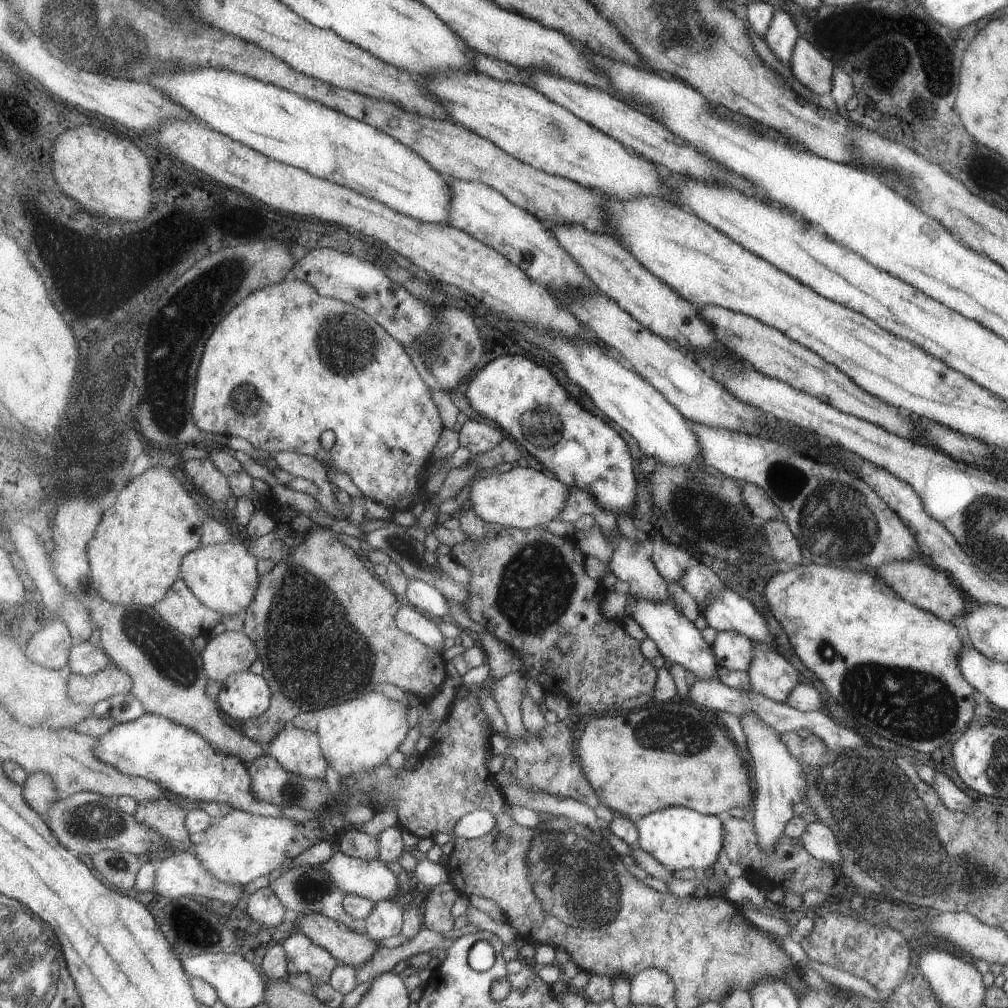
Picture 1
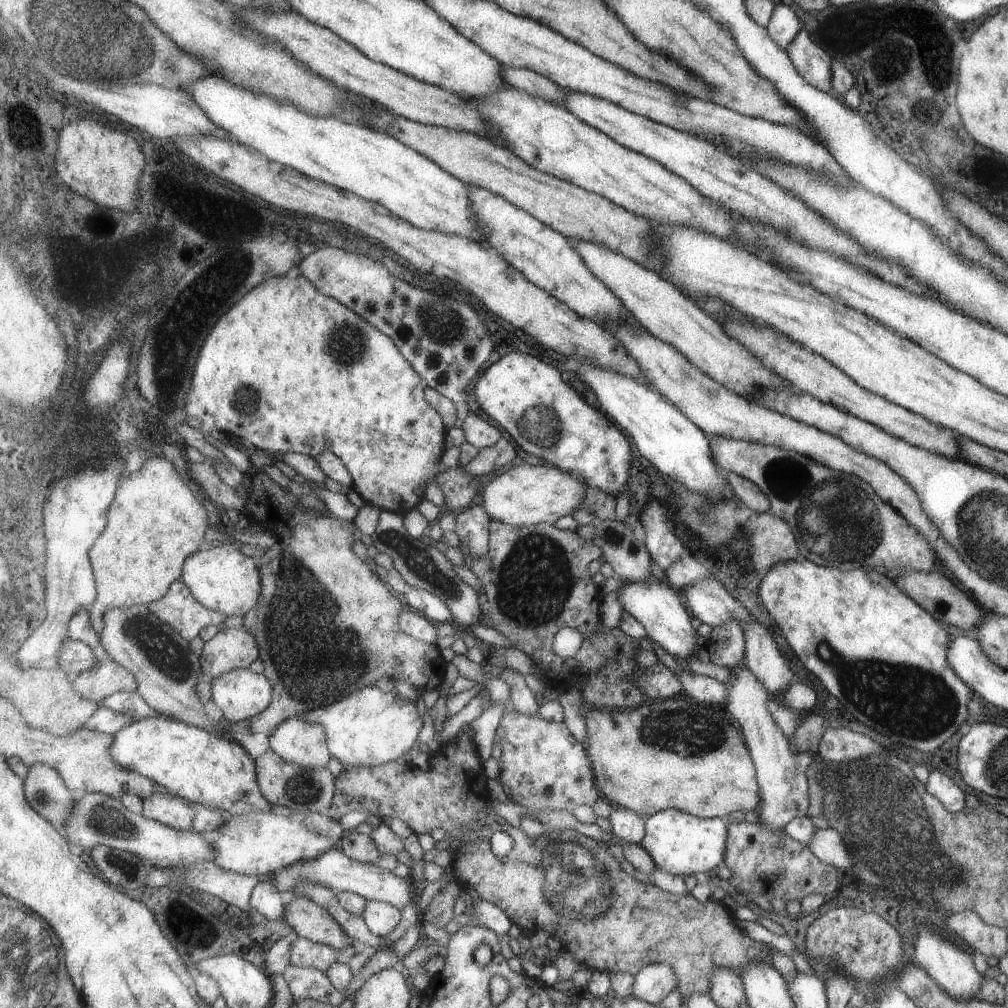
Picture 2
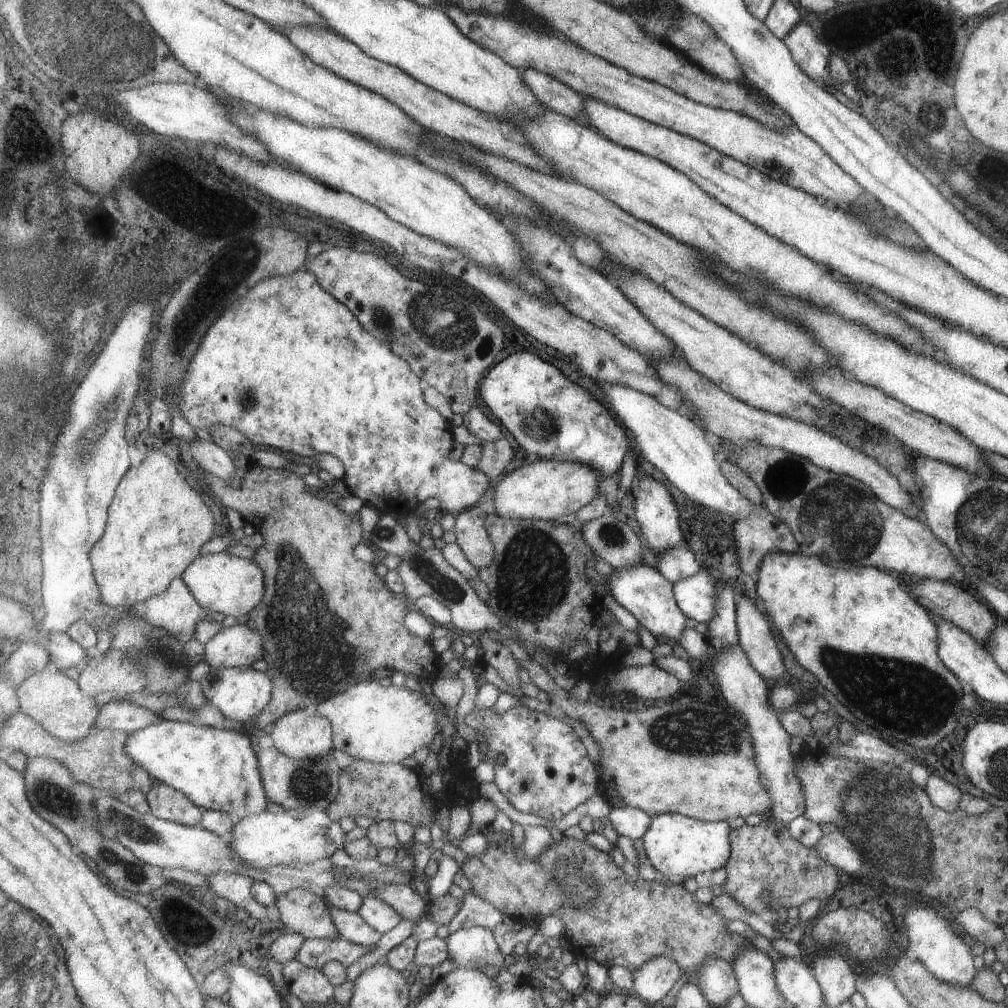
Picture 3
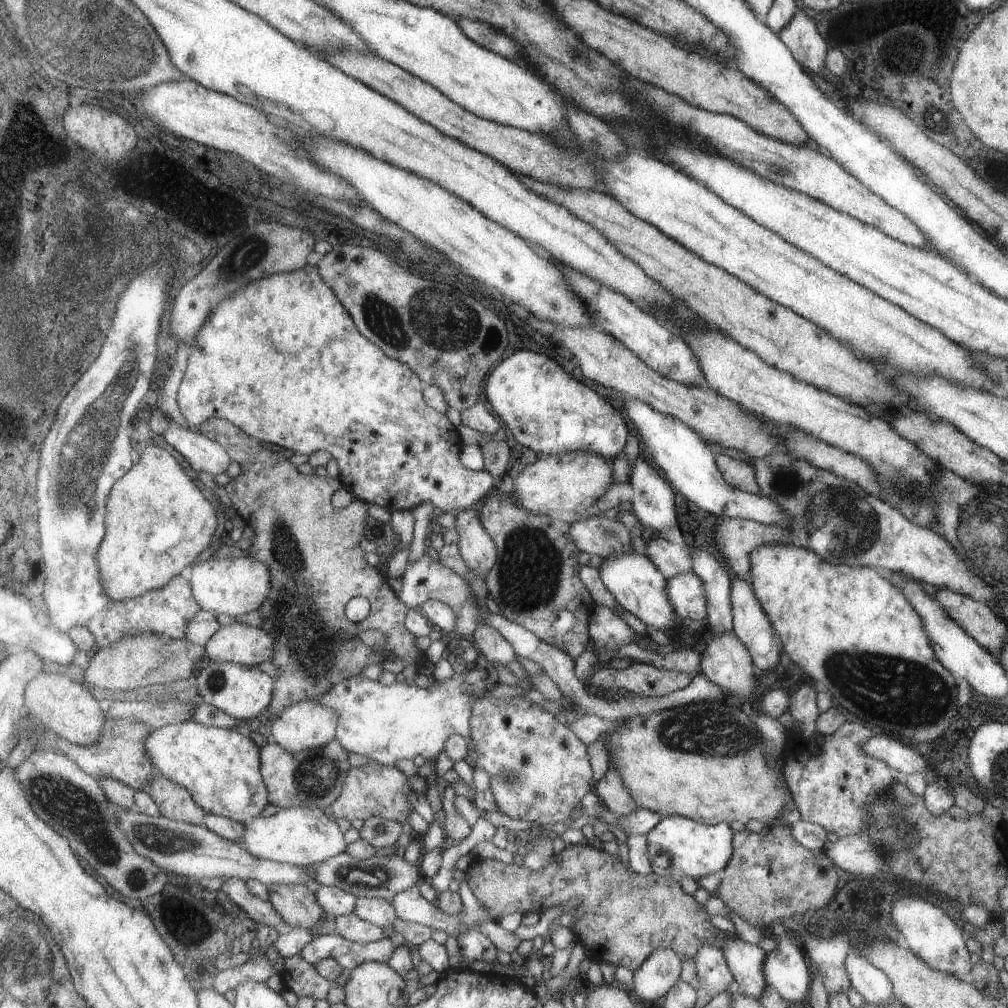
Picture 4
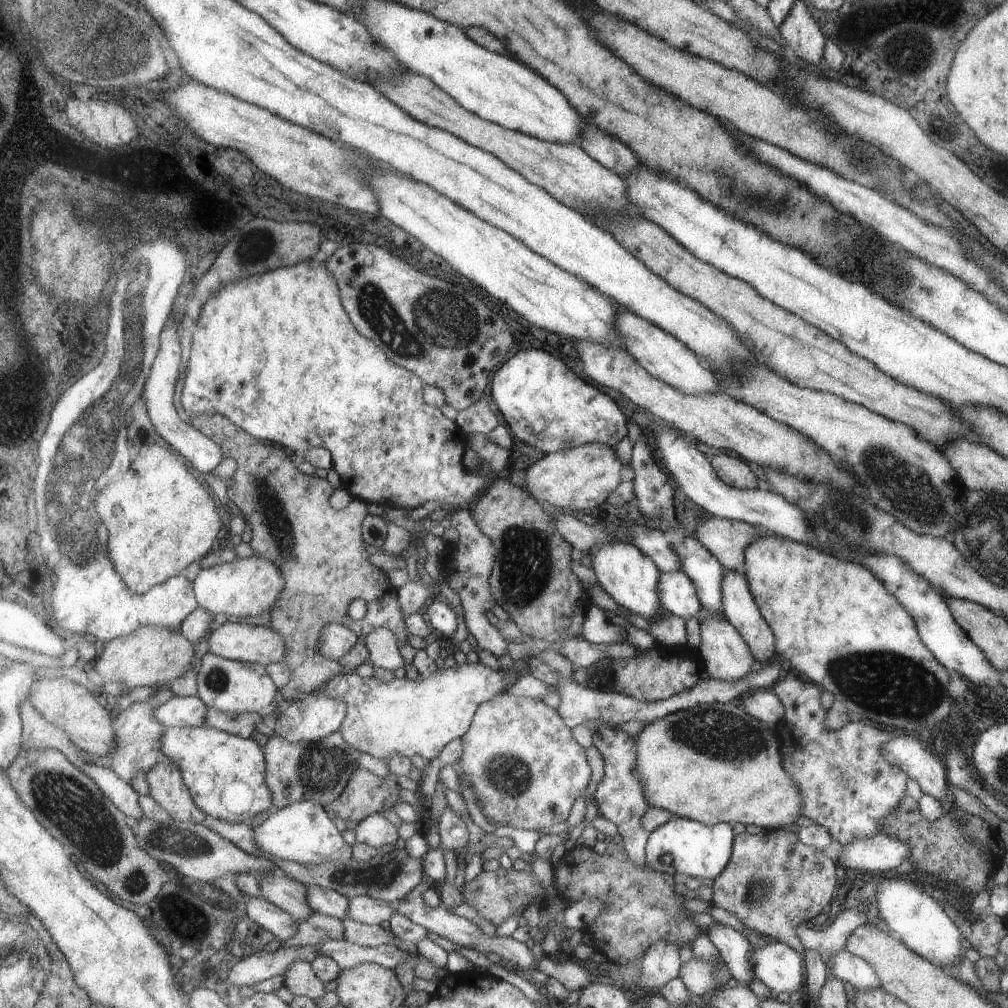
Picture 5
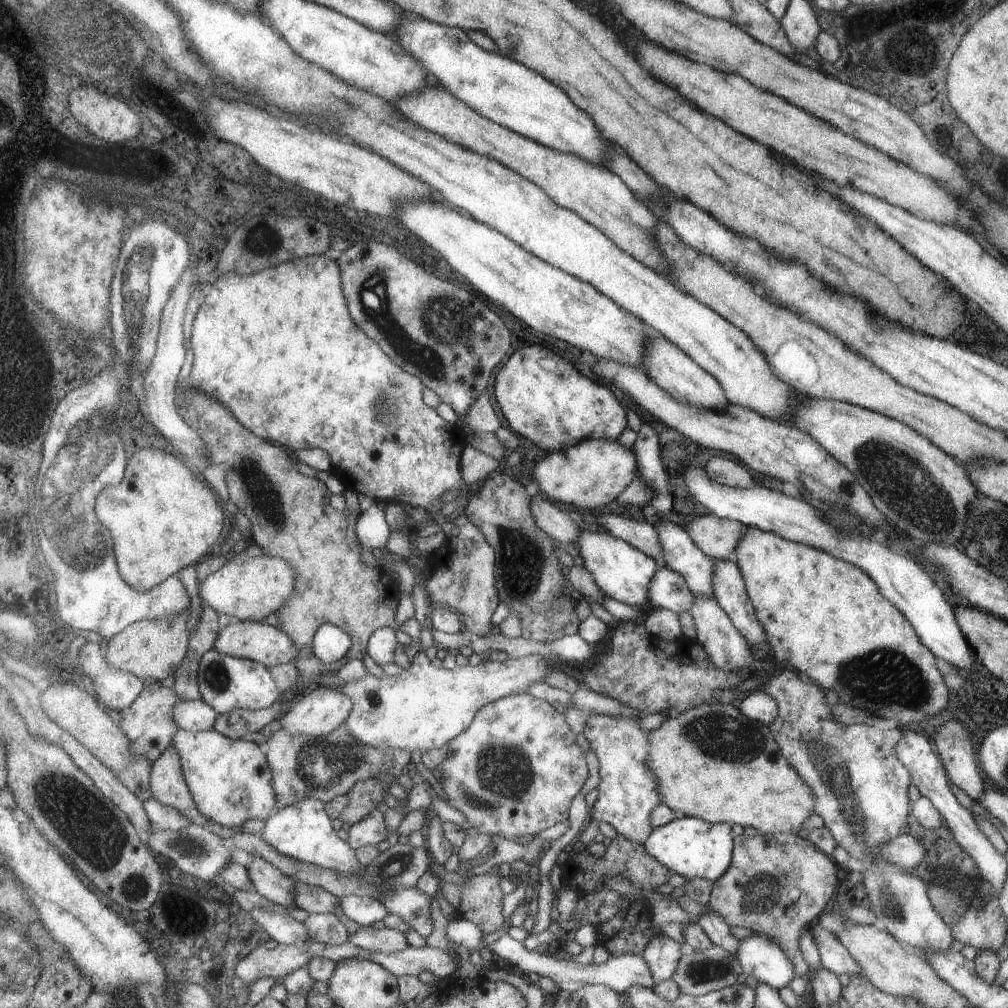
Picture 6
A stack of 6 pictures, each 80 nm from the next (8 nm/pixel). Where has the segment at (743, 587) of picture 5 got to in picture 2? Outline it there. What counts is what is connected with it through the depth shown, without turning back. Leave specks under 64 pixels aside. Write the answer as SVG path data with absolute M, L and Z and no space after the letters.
M757 621L741 623L744 634L744 665L772 698L779 697L795 681L767 629Z

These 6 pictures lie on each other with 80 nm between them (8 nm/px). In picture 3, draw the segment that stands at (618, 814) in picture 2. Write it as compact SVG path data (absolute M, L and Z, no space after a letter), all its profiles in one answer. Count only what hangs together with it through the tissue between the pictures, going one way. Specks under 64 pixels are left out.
M614 807L608 816L619 835L642 839L654 821L654 816L637 807Z

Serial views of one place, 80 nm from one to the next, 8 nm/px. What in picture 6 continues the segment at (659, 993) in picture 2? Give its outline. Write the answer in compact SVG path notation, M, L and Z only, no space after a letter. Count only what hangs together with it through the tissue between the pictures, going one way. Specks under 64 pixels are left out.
M657 934L642 952L652 970L655 982L669 979L677 966L681 945L664 934Z

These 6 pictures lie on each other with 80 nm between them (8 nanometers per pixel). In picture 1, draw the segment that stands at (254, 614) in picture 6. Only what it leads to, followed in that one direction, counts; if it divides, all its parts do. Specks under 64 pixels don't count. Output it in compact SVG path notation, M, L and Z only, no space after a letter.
M238 540L199 547L182 560L180 578L191 587L195 596L210 609L222 615L244 615L257 597L261 576L257 572L257 557L245 542Z

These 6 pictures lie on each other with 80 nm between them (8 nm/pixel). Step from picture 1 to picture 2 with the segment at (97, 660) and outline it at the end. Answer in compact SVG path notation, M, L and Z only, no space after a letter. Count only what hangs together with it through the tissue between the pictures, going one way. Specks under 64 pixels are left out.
M65 639L58 650L58 664L66 673L73 677L95 666L97 656L83 641Z

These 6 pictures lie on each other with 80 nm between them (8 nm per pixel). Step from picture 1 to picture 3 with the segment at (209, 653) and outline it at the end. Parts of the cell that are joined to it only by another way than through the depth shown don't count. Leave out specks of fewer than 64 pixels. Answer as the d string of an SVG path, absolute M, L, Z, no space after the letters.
M247 623L223 627L209 642L206 642L205 661L213 669L223 667L253 666L265 654L266 640Z

